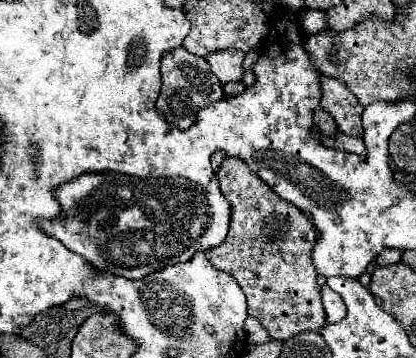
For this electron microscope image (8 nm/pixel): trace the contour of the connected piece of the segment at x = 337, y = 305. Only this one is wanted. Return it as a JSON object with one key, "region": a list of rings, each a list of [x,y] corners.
{"region":[[[322,288],[322,304],[324,304],[324,312],[326,312],[328,322],[338,322],[346,316],[344,300],[334,290]]]}

